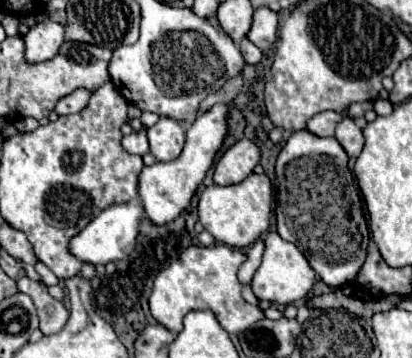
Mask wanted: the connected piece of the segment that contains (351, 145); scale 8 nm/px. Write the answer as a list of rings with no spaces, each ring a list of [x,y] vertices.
[[[344,117],[342,123],[338,123],[338,127],[336,127],[336,139],[346,149],[348,157],[358,157],[362,147],[364,147],[362,129],[350,117]]]

